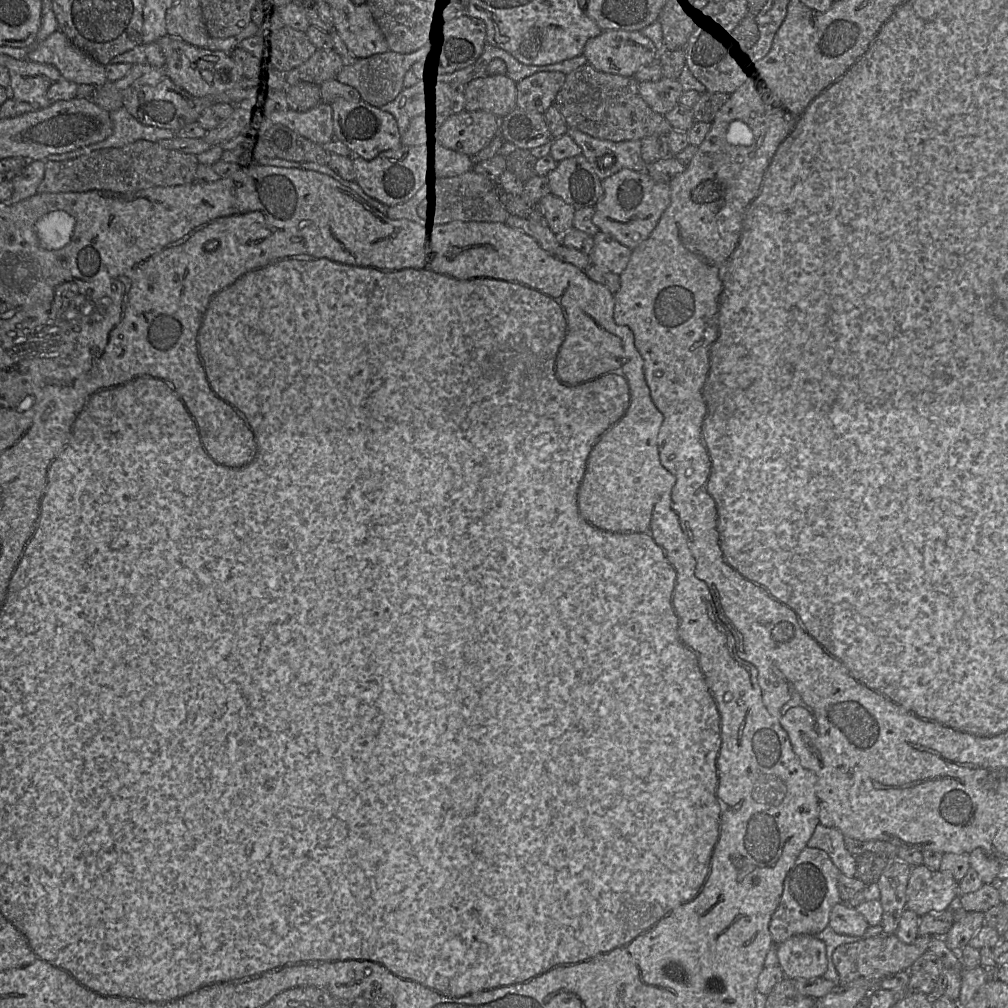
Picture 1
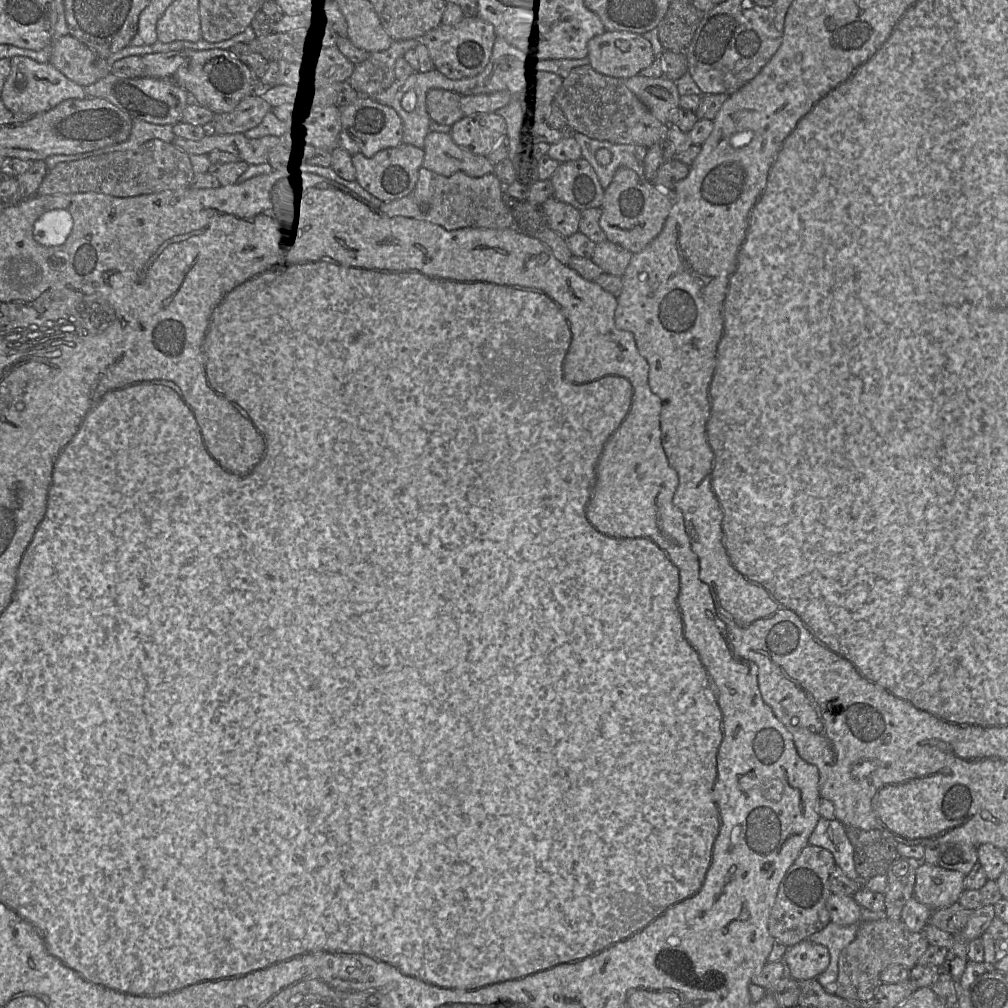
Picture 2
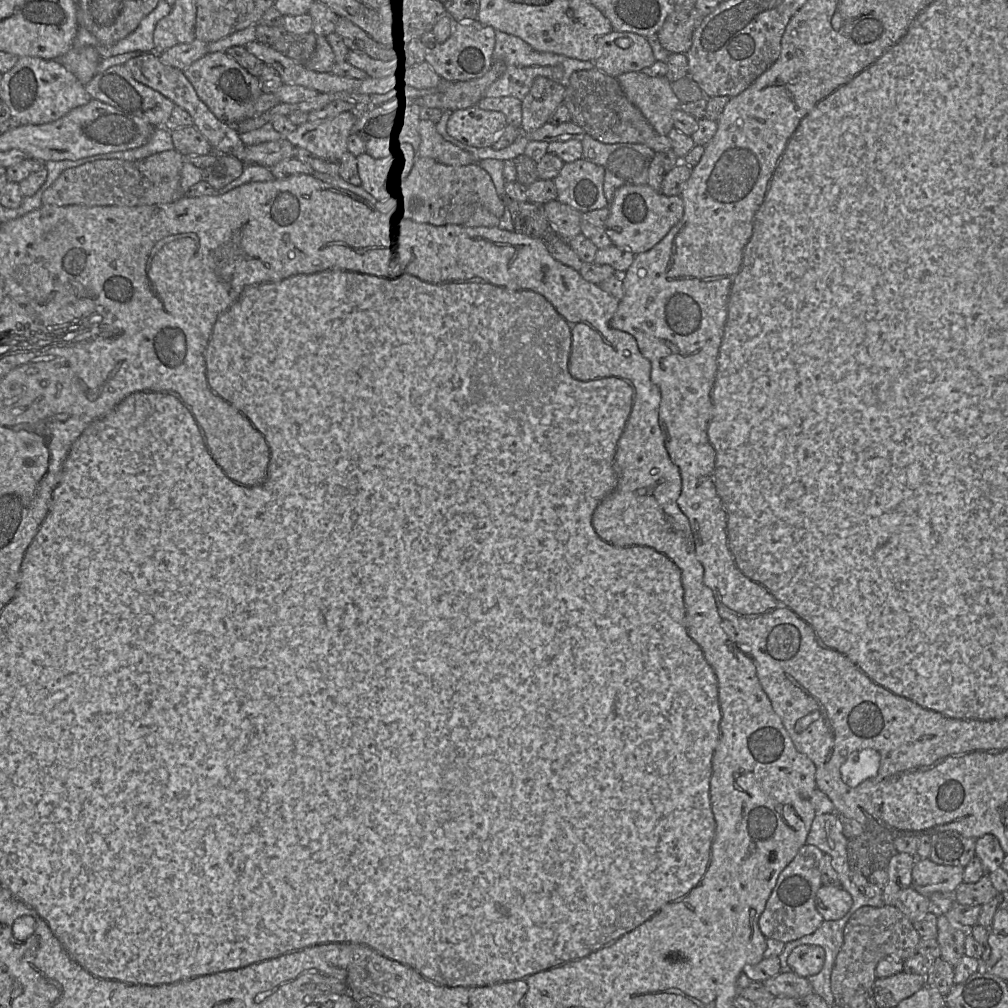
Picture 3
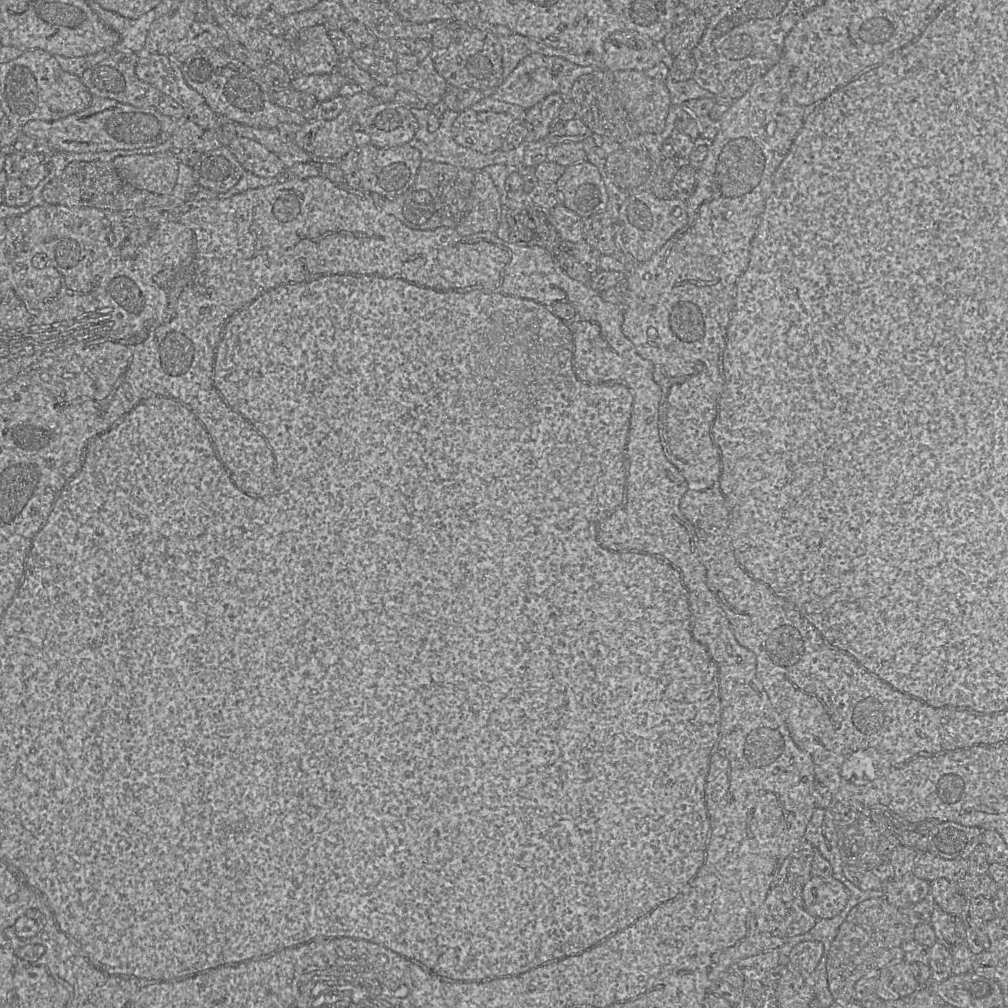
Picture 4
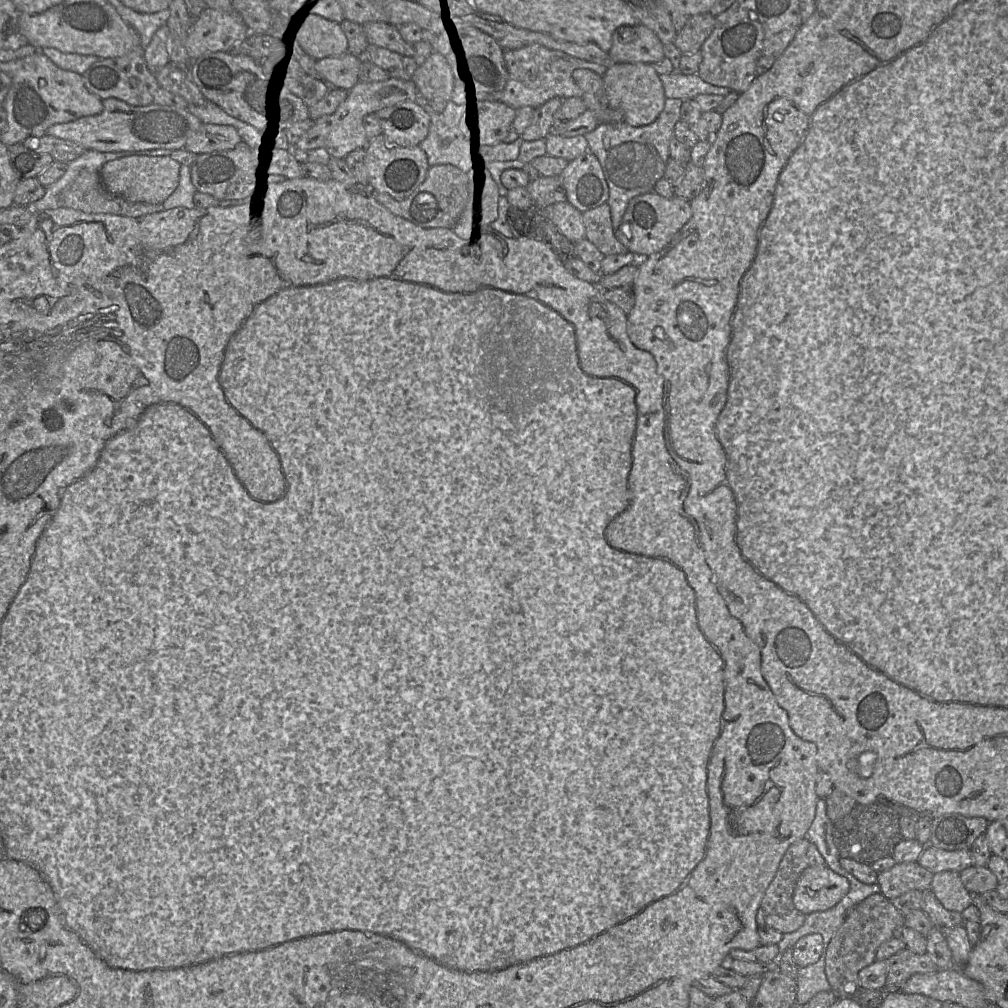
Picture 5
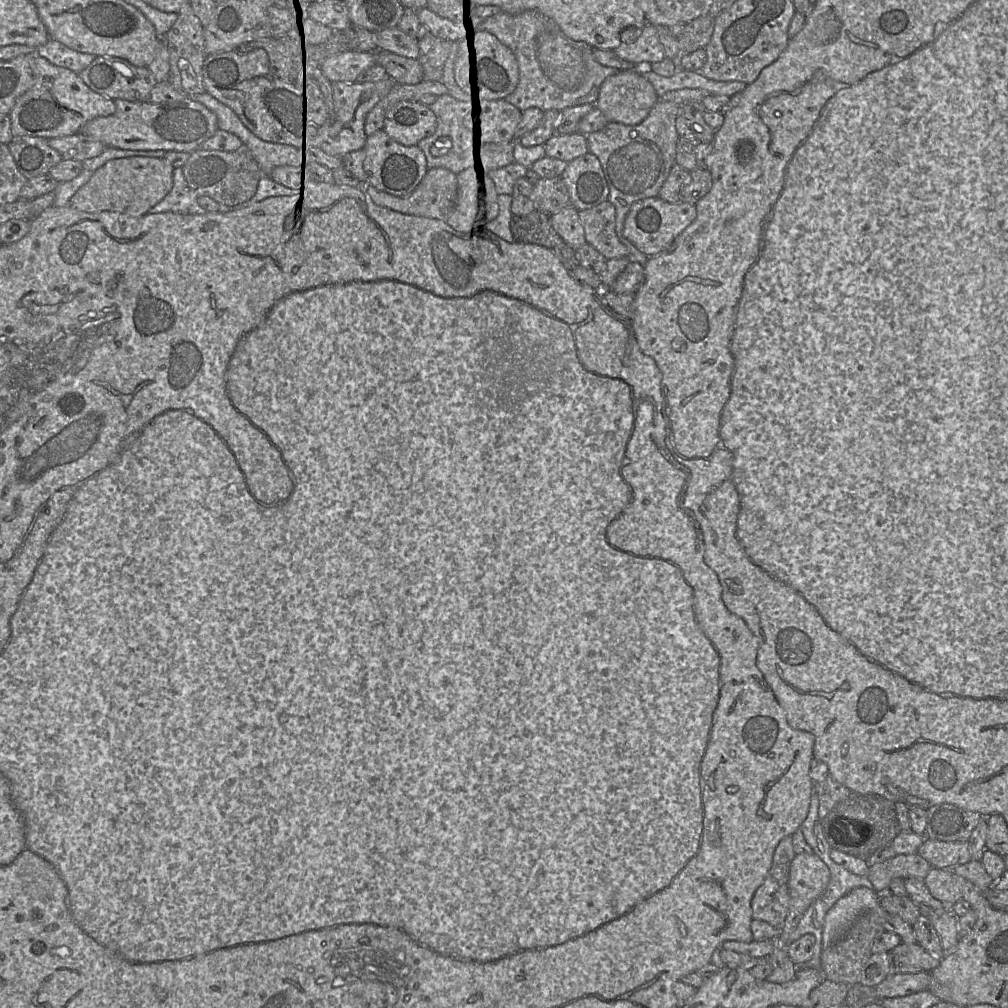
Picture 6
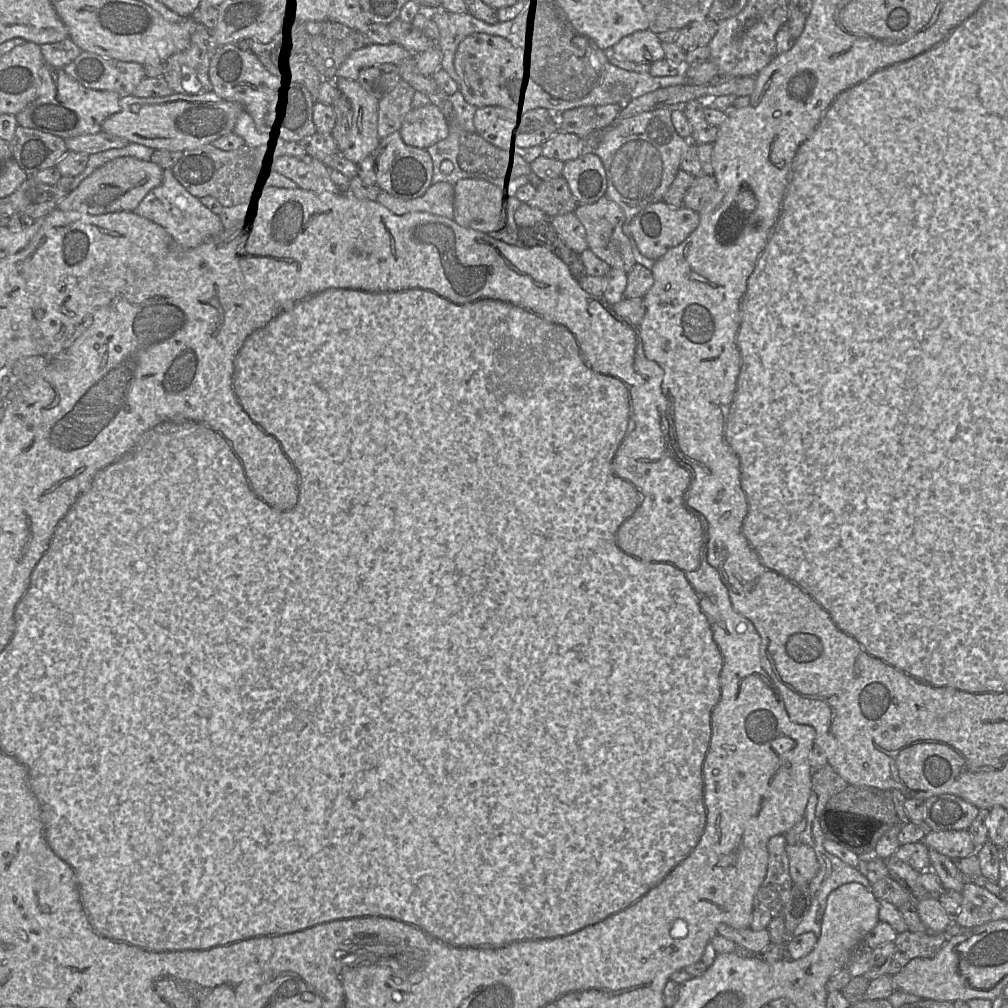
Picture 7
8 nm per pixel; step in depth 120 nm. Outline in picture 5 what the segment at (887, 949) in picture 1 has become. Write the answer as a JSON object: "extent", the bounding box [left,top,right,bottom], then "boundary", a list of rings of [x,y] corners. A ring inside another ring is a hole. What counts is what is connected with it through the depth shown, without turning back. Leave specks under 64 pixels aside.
{"extent":[825,893,904,999],"boundary":[[[881,893],[868,896],[853,907],[841,927],[830,940],[825,955],[825,974],[831,990],[839,999],[855,999],[861,987],[860,970],[876,960],[879,946],[894,937],[894,930],[904,926],[904,915]]]}

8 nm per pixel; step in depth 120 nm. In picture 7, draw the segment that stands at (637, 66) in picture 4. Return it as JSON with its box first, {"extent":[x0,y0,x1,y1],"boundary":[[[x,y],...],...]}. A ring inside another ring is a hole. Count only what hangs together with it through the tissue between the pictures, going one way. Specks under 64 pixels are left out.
{"extent":[612,30,665,63],"boundary":[[[650,30],[623,37],[613,46],[612,54],[635,63],[653,63],[665,59],[658,35]]]}

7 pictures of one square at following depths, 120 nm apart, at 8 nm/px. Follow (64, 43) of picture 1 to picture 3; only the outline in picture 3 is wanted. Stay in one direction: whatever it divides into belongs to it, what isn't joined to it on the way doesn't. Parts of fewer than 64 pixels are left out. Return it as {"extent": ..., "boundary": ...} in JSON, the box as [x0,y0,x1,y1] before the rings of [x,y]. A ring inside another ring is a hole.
{"extent":[60,46,101,86],"boundary":[[[92,46],[72,48],[65,53],[60,63],[85,86],[96,74],[101,57]]]}

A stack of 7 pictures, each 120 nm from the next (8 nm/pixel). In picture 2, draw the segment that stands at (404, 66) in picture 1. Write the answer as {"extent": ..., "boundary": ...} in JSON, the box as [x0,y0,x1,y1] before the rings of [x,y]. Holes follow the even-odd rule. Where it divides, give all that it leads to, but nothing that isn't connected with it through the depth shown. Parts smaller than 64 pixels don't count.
{"extent":[347,40,421,97],"boundary":[[[421,40],[393,42],[388,50],[370,54],[366,61],[355,66],[347,82],[361,97],[374,97],[396,81],[397,60],[420,43]]]}

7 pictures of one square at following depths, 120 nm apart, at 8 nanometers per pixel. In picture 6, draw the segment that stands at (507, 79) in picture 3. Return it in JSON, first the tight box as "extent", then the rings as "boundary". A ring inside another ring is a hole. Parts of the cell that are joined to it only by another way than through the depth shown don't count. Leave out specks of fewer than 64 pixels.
{"extent":[478,11,619,112],"boundary":[[[524,11],[518,14],[500,12],[482,22],[484,23],[484,30],[478,31],[485,31],[494,35],[514,53],[517,59],[519,82],[515,91],[505,100],[520,111],[524,112],[530,108],[539,108],[543,111],[563,111],[568,107],[595,104],[604,80],[619,72],[616,68],[599,64],[594,59],[594,49],[591,46],[585,42],[574,41],[566,37],[552,19],[545,17],[538,11]]]}

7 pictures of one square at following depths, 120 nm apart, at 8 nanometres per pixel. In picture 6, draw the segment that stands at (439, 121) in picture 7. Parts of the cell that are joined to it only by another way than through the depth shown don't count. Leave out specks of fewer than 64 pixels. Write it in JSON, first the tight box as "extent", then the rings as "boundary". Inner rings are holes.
{"extent":[383,101,436,146],"boundary":[[[400,101],[387,111],[383,130],[404,146],[416,145],[436,131],[436,116],[419,101]]]}

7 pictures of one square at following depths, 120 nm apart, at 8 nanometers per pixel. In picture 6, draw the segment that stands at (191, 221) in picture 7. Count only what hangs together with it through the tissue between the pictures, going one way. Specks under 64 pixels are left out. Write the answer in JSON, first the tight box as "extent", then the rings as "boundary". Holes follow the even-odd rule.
{"extent":[150,168,206,214],"boundary":[[[174,168],[173,187],[169,194],[150,213],[175,212],[180,214],[204,214],[206,211],[197,203],[198,195],[192,190],[184,176],[183,168]]]}

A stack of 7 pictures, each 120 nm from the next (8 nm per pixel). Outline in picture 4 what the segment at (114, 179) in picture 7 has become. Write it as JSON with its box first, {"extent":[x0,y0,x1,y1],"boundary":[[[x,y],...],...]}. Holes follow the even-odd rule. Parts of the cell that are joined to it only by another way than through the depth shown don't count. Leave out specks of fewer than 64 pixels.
{"extent":[112,150,180,195],"boundary":[[[172,150],[119,156],[112,163],[119,176],[132,186],[157,195],[171,195],[178,179],[180,161]]]}

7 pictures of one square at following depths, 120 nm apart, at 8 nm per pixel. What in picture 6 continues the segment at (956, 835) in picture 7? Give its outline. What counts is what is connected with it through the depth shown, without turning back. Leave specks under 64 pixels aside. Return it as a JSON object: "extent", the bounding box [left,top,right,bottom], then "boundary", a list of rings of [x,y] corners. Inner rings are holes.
{"extent":[917,837,972,870],"boundary":[[[926,837],[917,853],[934,868],[951,870],[972,859],[968,841],[940,841]]]}

